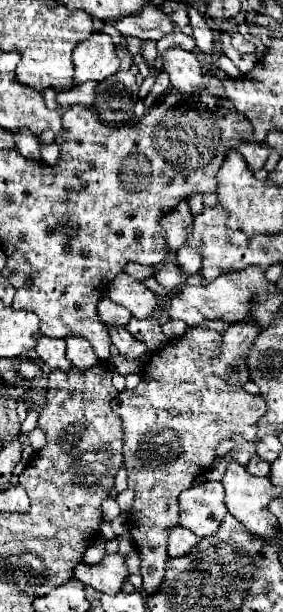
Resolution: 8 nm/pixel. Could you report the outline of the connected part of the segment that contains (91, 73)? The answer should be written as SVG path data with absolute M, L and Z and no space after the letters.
M94 32L88 40L78 44L72 52L74 58L74 84L80 86L88 80L102 82L104 78L118 72L120 60L116 56L112 38L102 32Z

